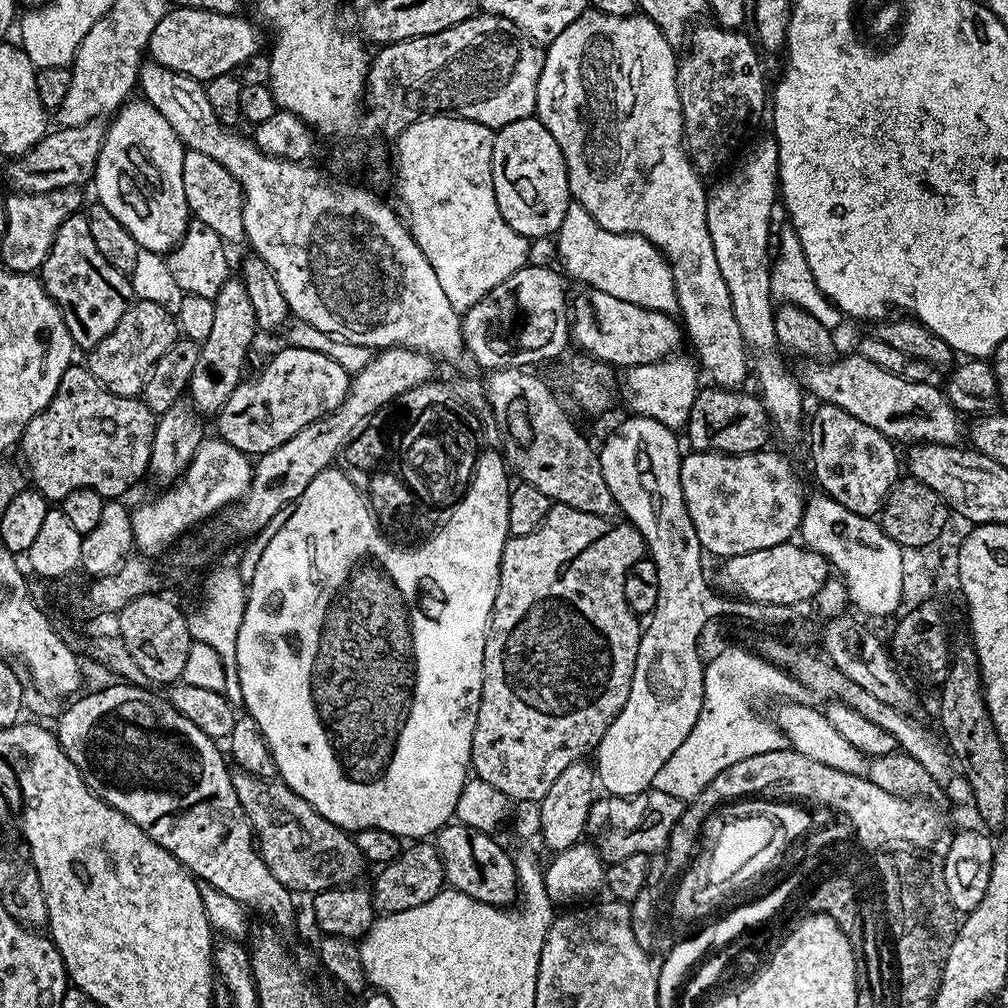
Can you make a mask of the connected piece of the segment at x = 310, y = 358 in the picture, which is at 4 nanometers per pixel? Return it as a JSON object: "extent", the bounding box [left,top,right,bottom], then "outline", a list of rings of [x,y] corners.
{"extent":[217,346,351,456],"outline":[[[284,346],[263,368],[260,376],[240,381],[217,413],[219,437],[249,456],[268,453],[310,422],[332,413],[345,400],[351,373],[332,354]]]}

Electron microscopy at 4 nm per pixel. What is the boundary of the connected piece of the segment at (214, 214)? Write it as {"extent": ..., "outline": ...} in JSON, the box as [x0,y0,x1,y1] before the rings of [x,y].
{"extent":[182,151,244,245],"outline":[[[185,151],[182,158],[182,190],[186,190],[186,202],[189,213],[206,223],[216,234],[229,245],[244,244],[244,191],[242,186],[214,158],[206,158],[206,154]]]}

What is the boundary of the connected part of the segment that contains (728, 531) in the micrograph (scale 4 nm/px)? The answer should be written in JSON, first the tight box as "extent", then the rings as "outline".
{"extent":[680,450,806,558],"outline":[[[761,450],[759,452],[747,452],[741,456],[728,456],[724,452],[698,452],[689,451],[681,459],[680,477],[682,478],[682,494],[686,498],[686,510],[690,514],[690,522],[694,524],[694,530],[698,534],[698,542],[701,549],[705,553],[720,556],[719,558],[727,558],[737,556],[738,554],[750,554],[750,550],[766,550],[766,546],[778,546],[779,544],[787,544],[797,535],[800,520],[804,517],[804,505],[806,503],[806,491],[800,485],[800,480],[796,477],[796,472],[792,469],[792,464],[784,456],[779,456],[776,452],[768,452],[769,450]]]}

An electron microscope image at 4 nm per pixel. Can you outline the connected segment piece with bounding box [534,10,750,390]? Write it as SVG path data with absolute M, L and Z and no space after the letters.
M586 10L581 14L574 22L570 22L570 26L566 26L566 30L562 30L562 34L558 34L558 38L554 38L551 44L547 45L546 51L548 52L544 56L544 65L540 68L540 77L535 77L534 80L534 115L536 119L542 122L542 126L546 126L546 130L550 130L550 134L554 134L554 142L558 142L558 150L562 150L562 158L566 162L566 170L568 171L568 191L570 193L571 199L575 203L580 204L586 210L586 214L590 214L590 218L594 218L594 222L598 222L598 226L602 230L610 230L614 234L626 234L627 236L641 236L650 241L657 250L659 250L664 259L667 260L668 264L671 267L671 274L673 276L673 291L672 293L676 297L677 311L679 315L682 314L684 320L682 319L682 324L688 339L688 336L696 350L698 356L697 361L699 365L708 372L709 376L713 379L711 380L717 387L721 388L731 388L733 390L743 387L743 384L747 374L750 374L750 360L747 360L746 354L748 355L747 345L744 343L742 338L742 332L738 327L738 320L734 315L733 303L730 299L730 290L726 287L725 279L722 278L722 272L718 267L718 260L715 257L715 251L713 242L710 239L710 226L706 222L706 202L708 201L708 194L706 191L706 184L703 184L702 176L699 172L696 171L696 168L692 161L689 160L688 150L685 147L684 143L684 124L683 124L683 114L682 114L682 102L679 101L679 88L678 82L676 81L676 72L677 72L677 63L678 56L674 51L673 46L670 42L667 41L667 38L663 36L662 30L646 15L643 14L633 14L630 16L611 16L610 14L602 14L601 12L593 12L591 10Z

